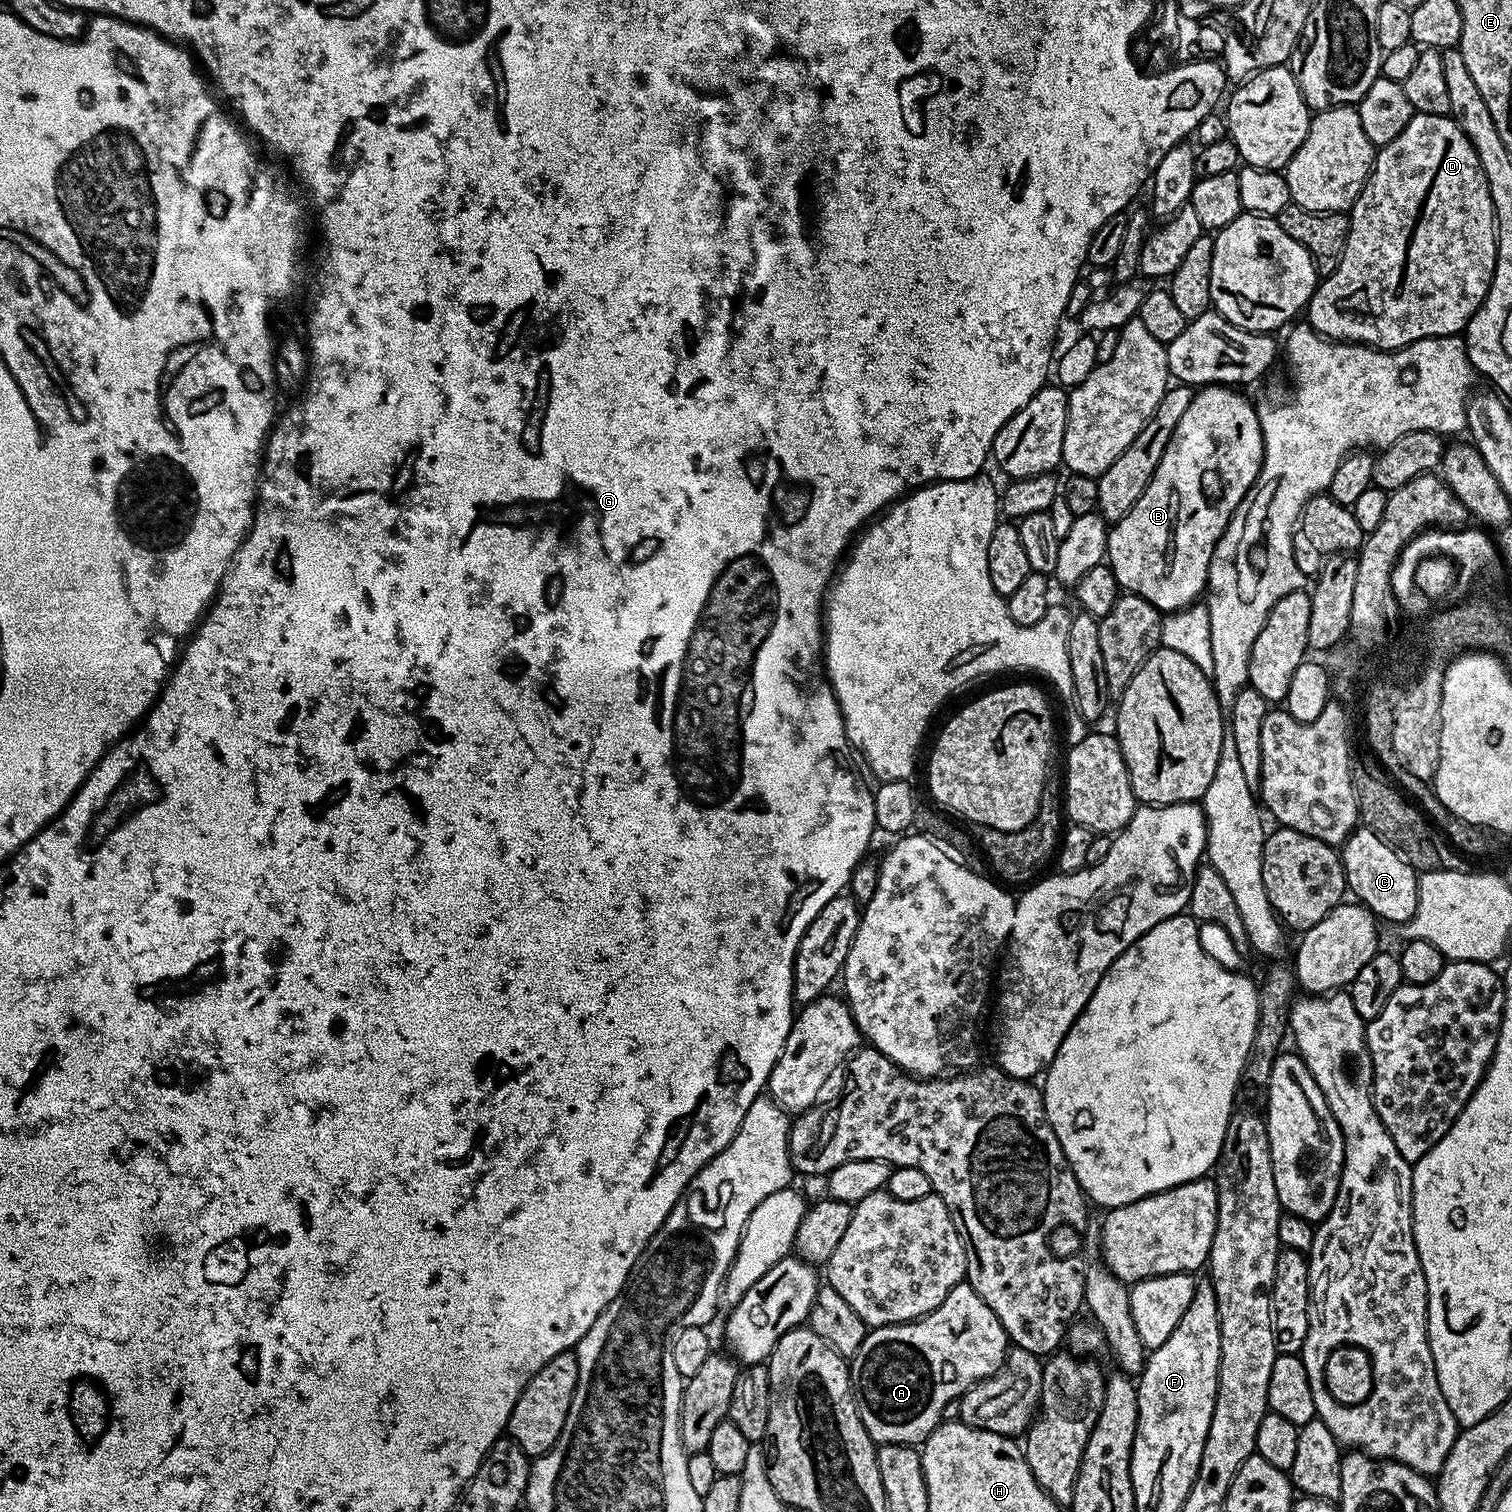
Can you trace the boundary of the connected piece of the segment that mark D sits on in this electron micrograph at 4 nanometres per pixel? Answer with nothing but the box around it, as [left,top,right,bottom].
[1306,112,1496,348]

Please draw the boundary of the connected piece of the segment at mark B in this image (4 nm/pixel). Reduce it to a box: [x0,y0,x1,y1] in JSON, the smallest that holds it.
[1106,384,1264,614]

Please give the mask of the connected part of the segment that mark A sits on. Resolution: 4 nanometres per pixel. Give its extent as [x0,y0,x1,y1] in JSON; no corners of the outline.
[850,1282,1010,1445]

